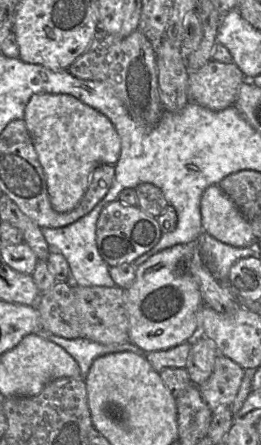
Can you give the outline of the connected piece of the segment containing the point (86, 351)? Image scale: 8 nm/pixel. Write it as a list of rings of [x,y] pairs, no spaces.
[[[42,330],[38,333],[47,340],[62,347],[74,358],[78,363],[83,380],[86,378],[93,361],[100,356],[128,351],[146,357],[146,352],[130,341],[104,345],[86,338],[66,339]]]

